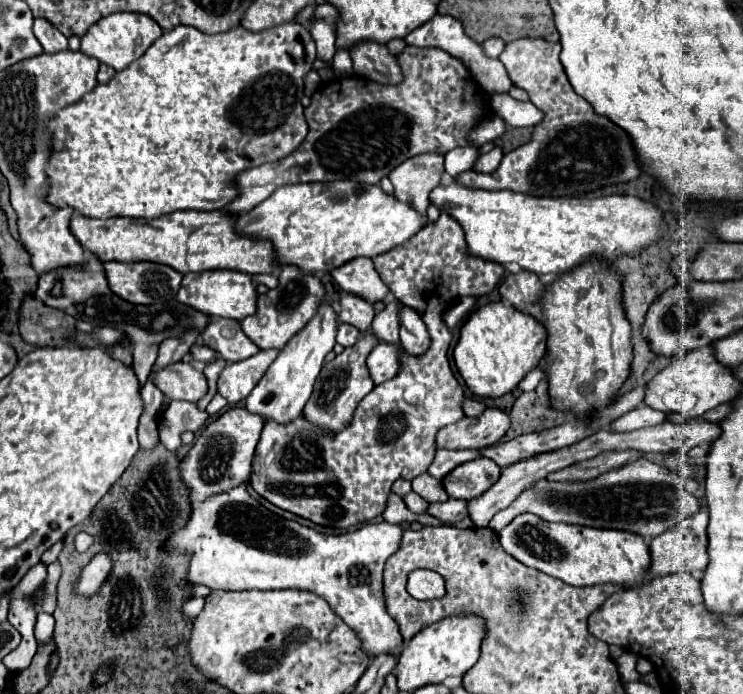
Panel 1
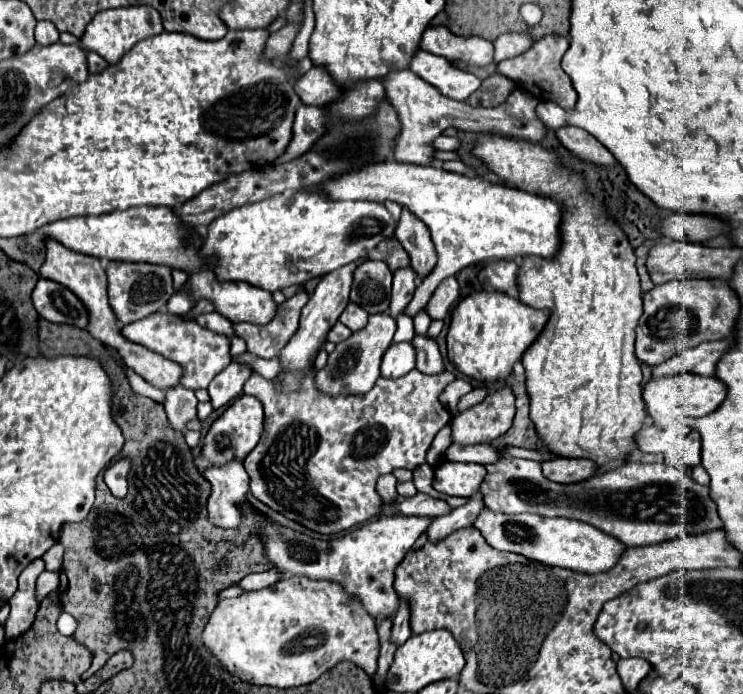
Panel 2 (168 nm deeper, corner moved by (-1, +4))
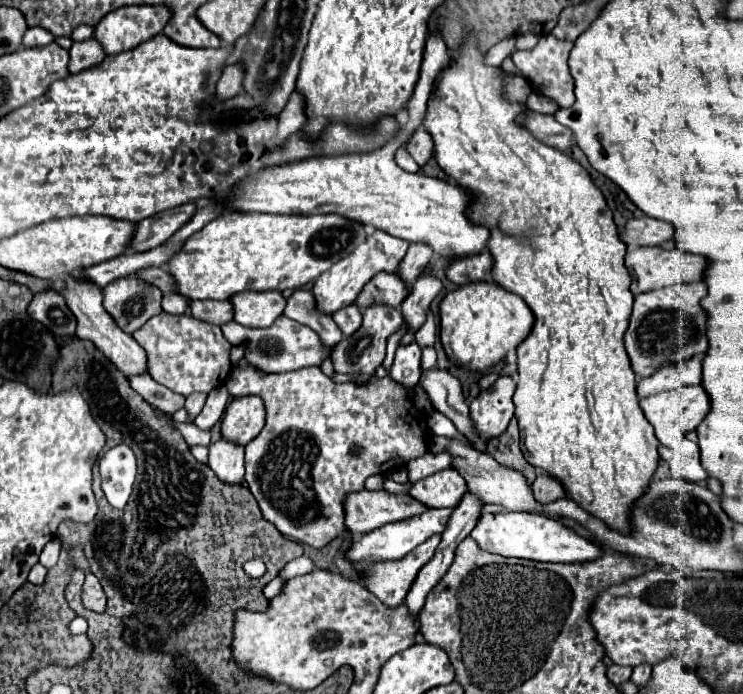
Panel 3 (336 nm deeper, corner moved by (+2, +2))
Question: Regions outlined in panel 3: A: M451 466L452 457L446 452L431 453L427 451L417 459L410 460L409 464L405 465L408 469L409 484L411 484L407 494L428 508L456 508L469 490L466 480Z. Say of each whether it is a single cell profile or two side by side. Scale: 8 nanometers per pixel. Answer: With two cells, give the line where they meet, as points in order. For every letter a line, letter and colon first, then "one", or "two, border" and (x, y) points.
A: two, border (450, 468), (443, 468), (410, 483)

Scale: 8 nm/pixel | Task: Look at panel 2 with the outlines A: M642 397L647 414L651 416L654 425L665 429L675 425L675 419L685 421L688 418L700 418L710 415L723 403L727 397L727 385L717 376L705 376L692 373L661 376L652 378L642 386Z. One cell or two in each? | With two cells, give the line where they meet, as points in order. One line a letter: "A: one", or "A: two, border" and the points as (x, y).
A: one

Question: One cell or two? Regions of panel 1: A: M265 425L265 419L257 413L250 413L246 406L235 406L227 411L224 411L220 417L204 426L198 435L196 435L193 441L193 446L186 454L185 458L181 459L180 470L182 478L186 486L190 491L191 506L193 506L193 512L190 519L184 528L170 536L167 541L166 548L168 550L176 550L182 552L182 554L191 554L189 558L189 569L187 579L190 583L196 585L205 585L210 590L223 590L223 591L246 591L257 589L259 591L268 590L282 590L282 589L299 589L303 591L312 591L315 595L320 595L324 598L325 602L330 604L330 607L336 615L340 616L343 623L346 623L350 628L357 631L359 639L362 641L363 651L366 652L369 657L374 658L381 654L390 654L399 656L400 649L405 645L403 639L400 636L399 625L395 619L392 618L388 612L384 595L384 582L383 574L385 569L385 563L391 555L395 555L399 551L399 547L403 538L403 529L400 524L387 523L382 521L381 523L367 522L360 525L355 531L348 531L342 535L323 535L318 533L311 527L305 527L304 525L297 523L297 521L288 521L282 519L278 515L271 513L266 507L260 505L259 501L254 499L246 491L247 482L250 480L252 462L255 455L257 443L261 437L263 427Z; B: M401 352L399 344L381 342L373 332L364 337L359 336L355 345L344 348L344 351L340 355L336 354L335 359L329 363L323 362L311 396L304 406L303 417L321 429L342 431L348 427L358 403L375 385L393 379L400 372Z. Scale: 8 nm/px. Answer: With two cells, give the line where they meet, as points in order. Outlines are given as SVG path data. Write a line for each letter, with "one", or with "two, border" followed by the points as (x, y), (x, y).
A: two, border (246, 483), (241, 482), (227, 490), (212, 494), (194, 507)
B: two, border (381, 342), (366, 357), (367, 369), (375, 384)

